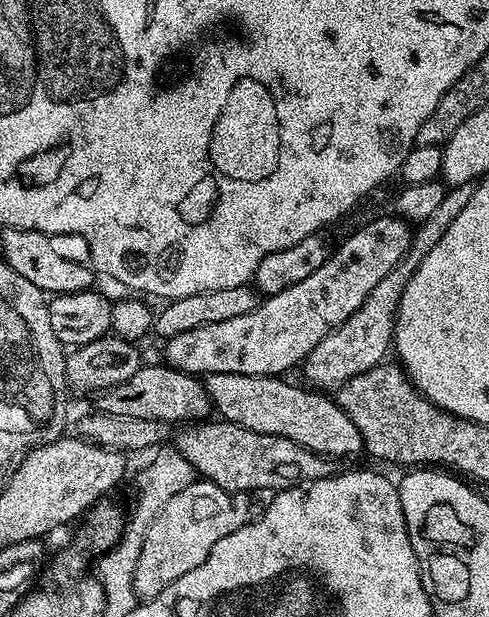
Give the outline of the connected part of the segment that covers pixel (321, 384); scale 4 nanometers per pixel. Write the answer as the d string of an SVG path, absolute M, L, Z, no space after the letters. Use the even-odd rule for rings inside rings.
M448 219L444 227L432 227L422 221L413 232L413 243L410 250L404 256L403 261L390 272L358 309L332 334L326 336L308 354L302 365L306 380L313 388L322 391L341 388L353 377L368 372L370 368L379 366L387 358L387 351L391 350L395 340L396 322L399 320L401 298L404 295L408 278L411 278L420 267L430 251L438 245L442 237L448 232L453 221Z

